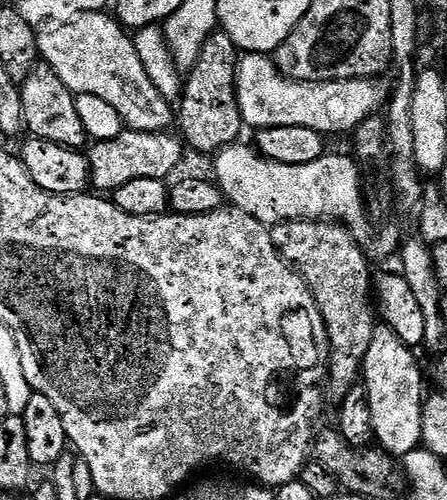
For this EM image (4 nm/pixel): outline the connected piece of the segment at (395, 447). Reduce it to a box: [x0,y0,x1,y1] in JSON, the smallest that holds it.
[362,323,425,459]

